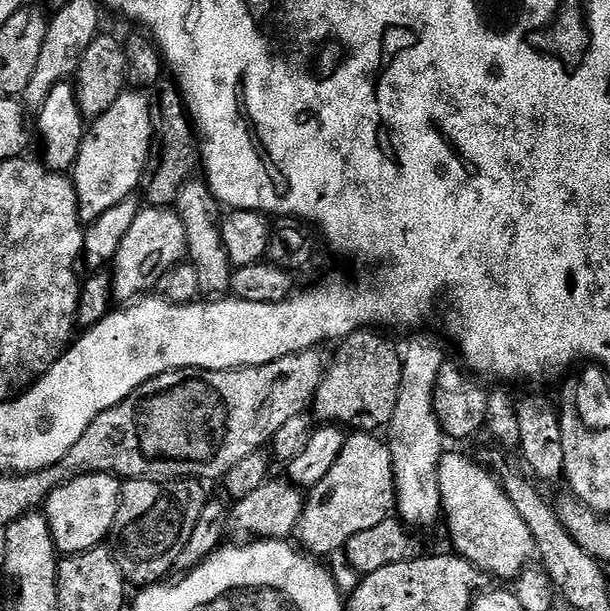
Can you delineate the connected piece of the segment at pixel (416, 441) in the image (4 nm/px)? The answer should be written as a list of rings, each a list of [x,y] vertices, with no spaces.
[[[415,339],[402,352],[401,389],[397,409],[385,429],[385,442],[393,457],[395,511],[408,528],[431,527],[440,522],[443,502],[439,488],[439,463],[445,454],[443,427],[435,412],[435,386],[445,361],[443,351],[431,339]]]

